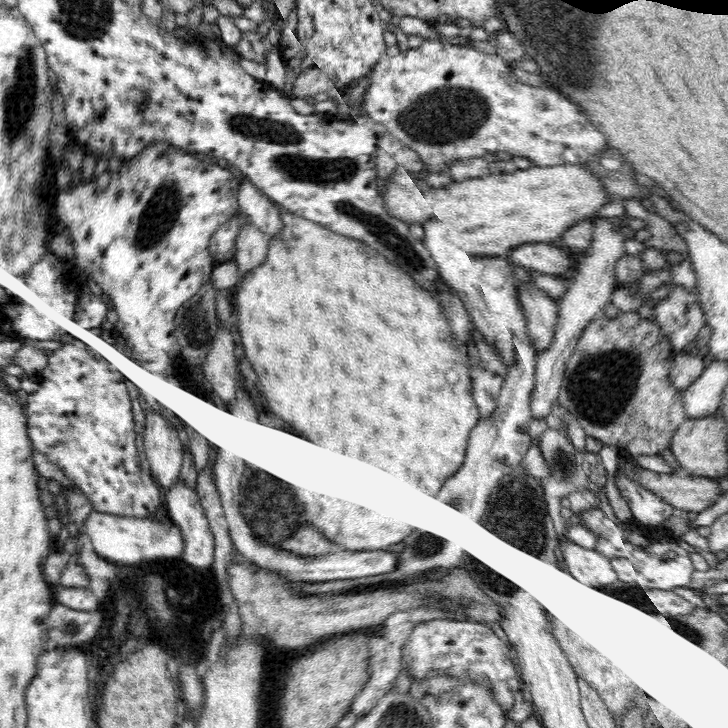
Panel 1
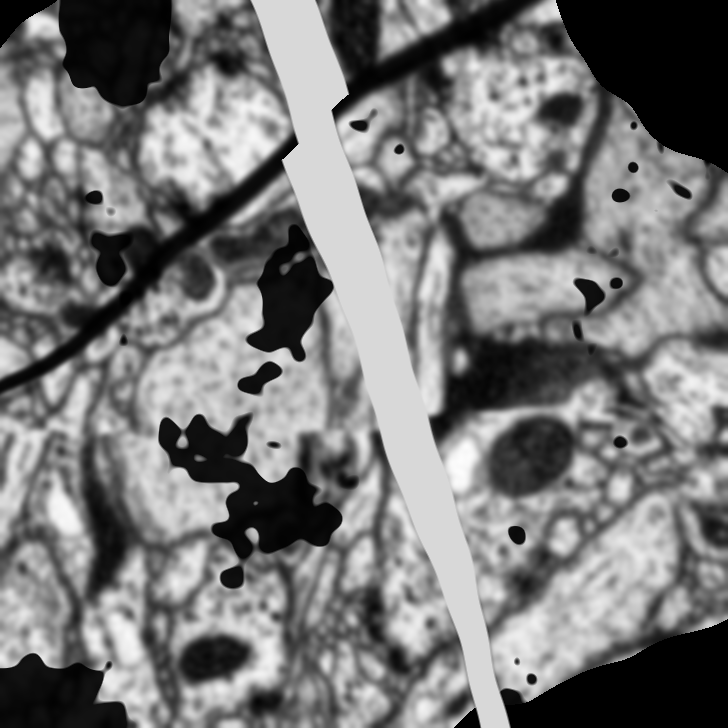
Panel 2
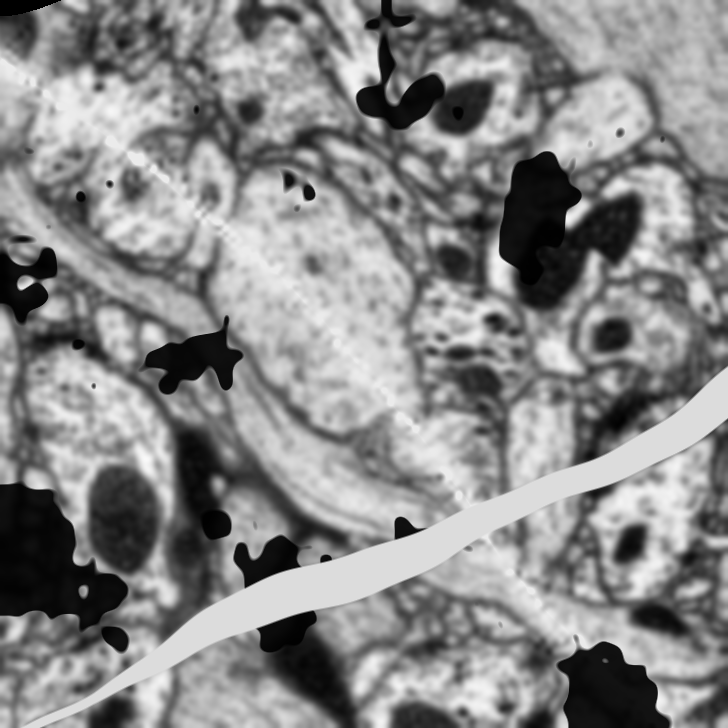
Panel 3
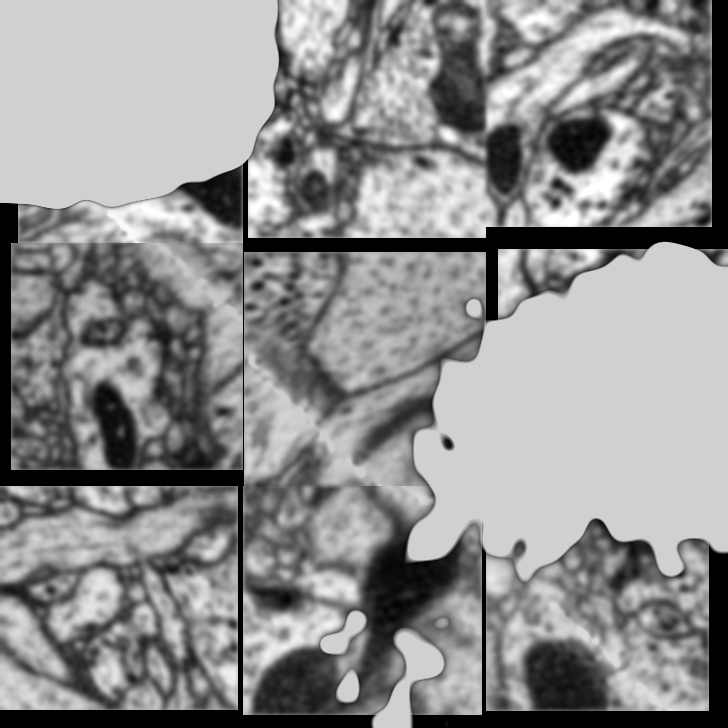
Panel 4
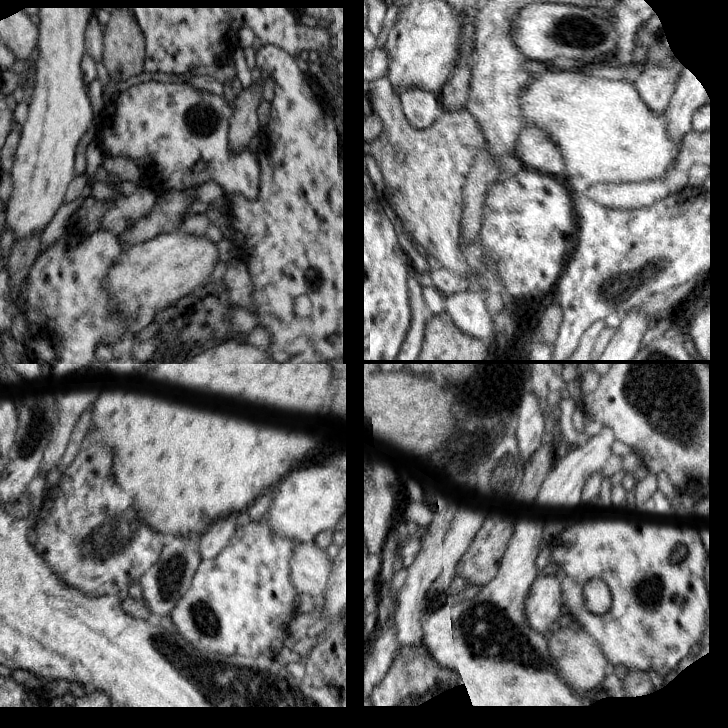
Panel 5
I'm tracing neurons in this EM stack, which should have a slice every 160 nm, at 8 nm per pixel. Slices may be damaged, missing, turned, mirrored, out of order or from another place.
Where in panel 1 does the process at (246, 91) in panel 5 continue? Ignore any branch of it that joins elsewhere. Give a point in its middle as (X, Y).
(616, 386)

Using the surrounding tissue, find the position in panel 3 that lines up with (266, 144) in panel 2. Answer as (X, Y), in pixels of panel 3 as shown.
(618, 558)

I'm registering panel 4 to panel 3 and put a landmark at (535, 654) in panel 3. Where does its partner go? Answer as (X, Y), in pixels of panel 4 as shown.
(180, 581)

